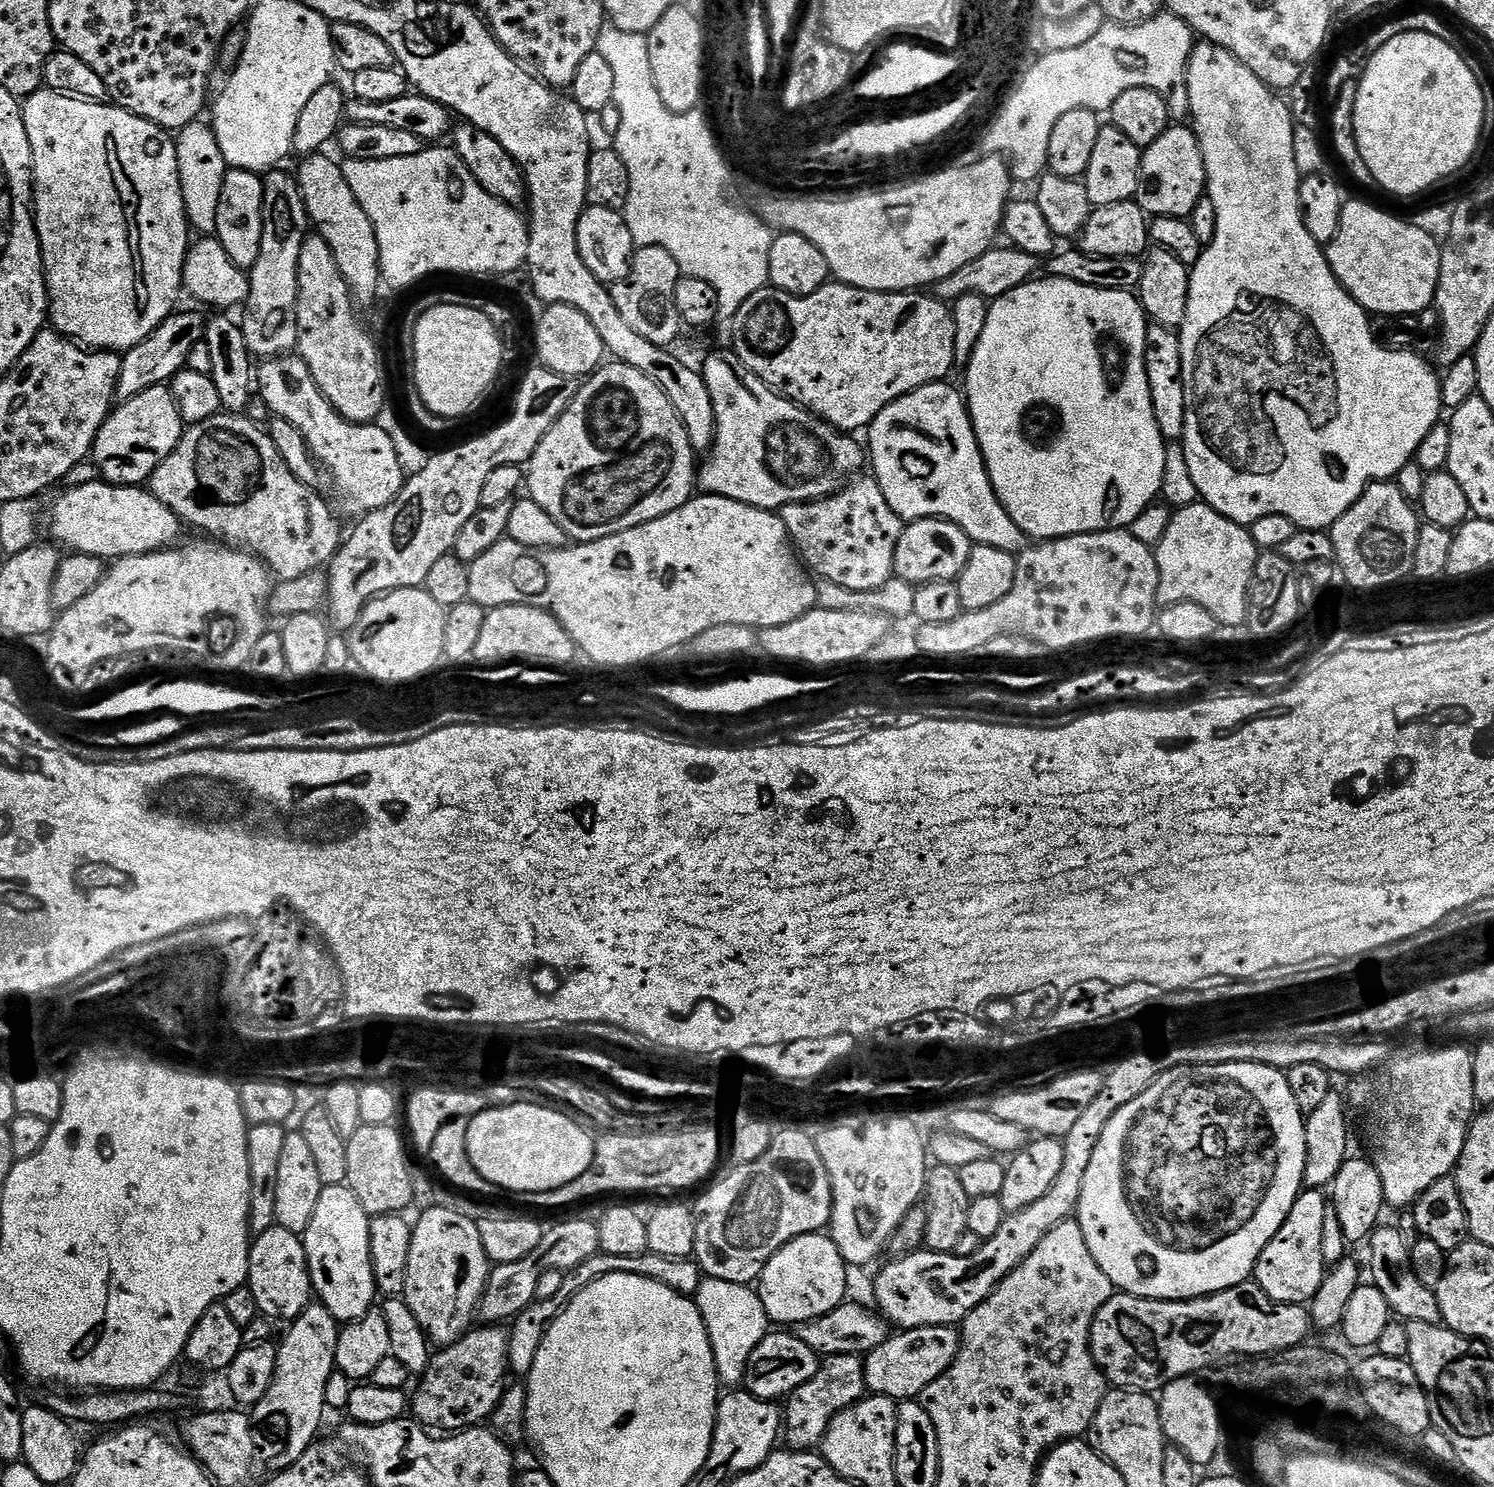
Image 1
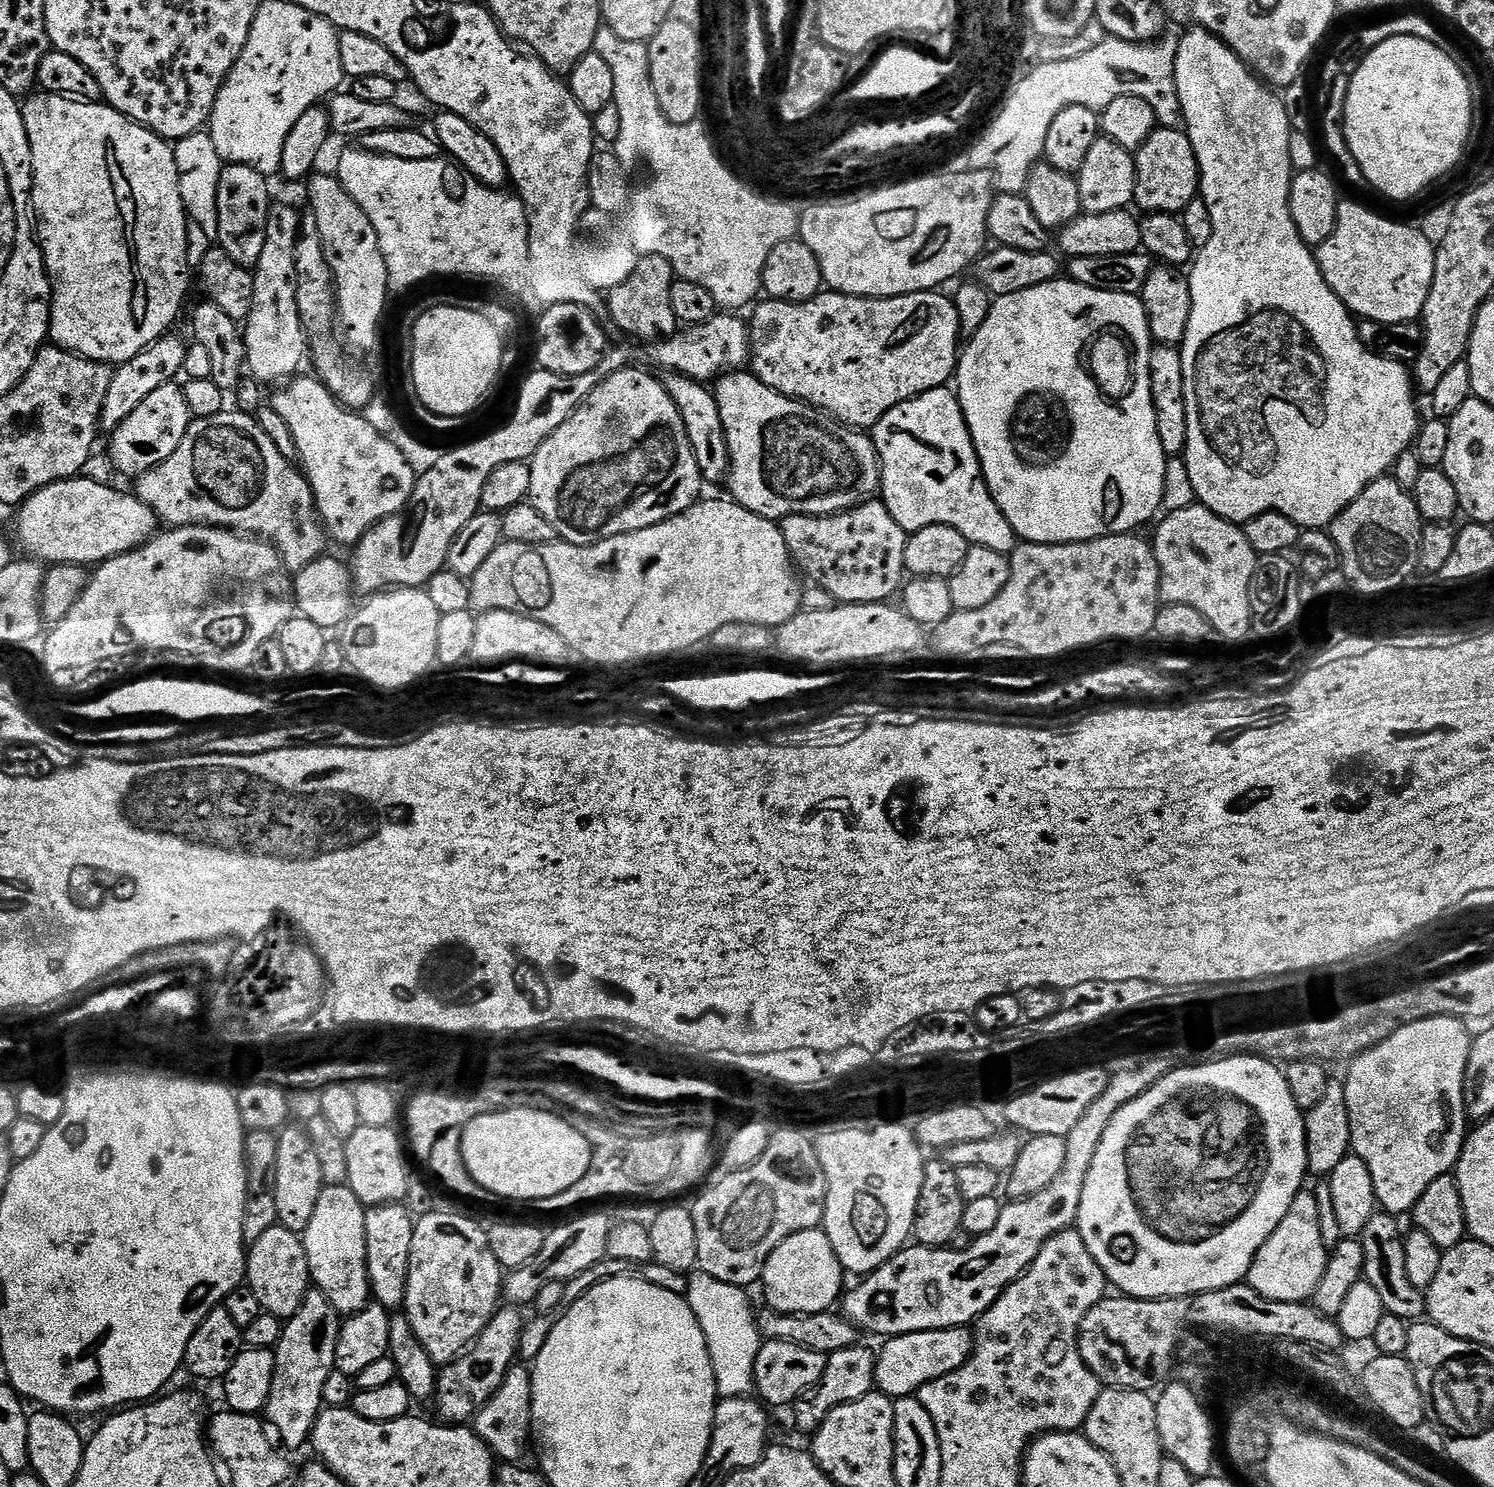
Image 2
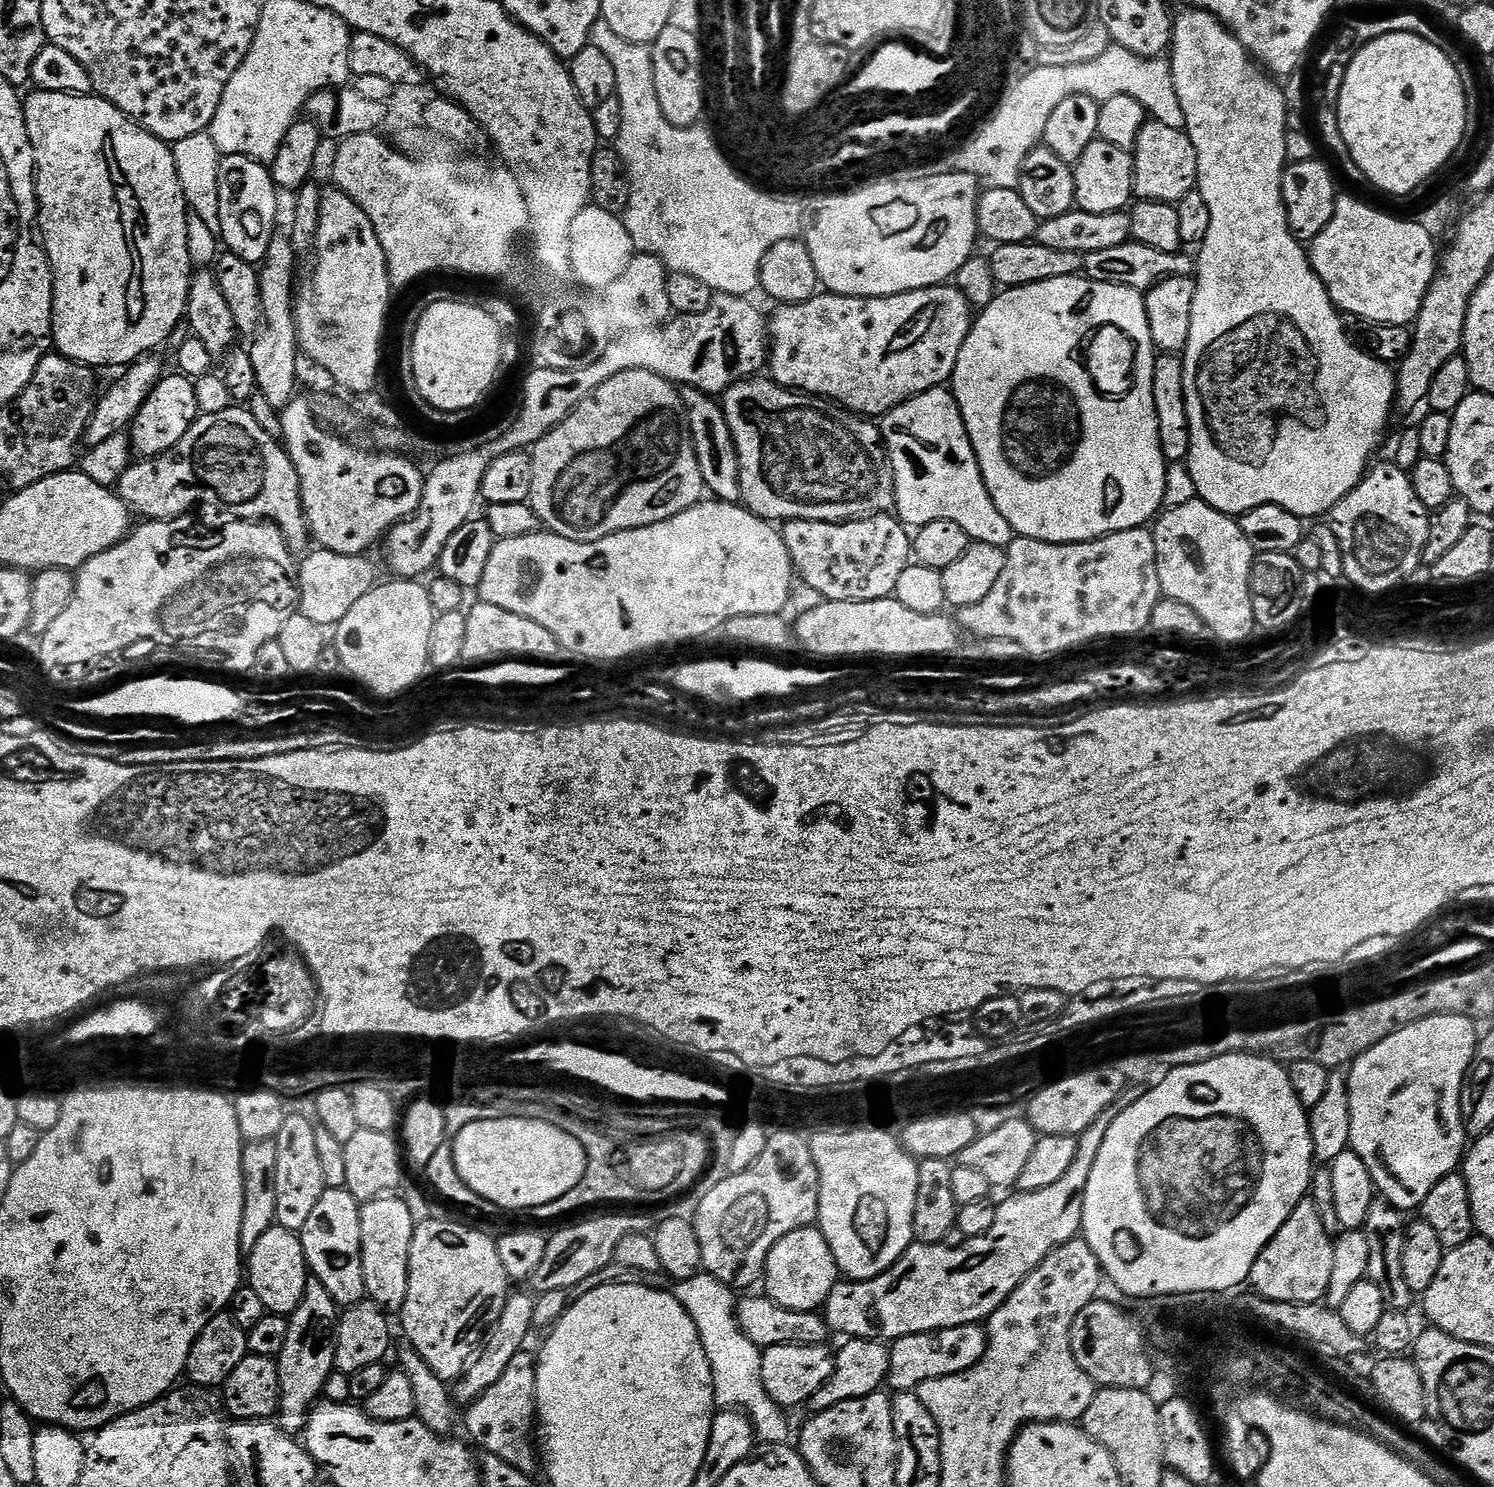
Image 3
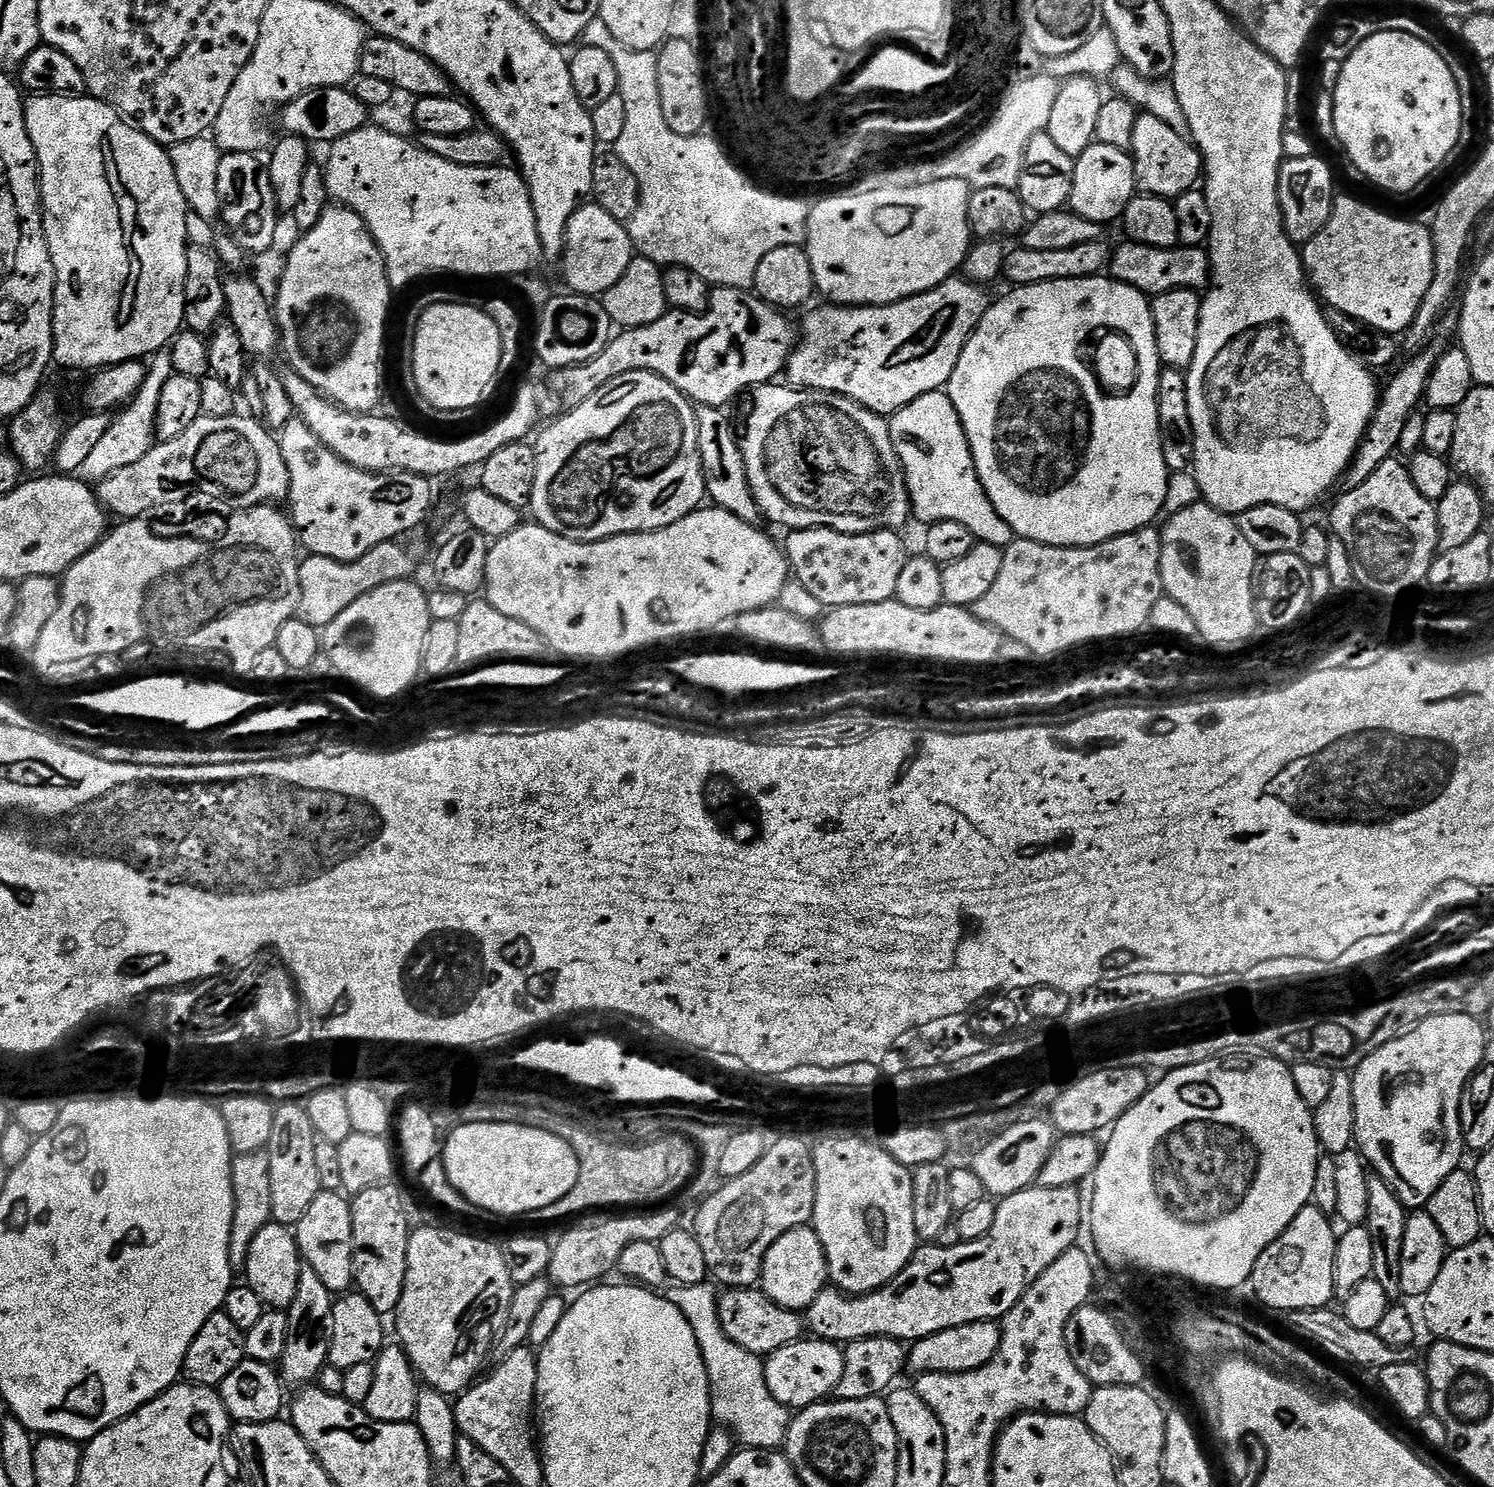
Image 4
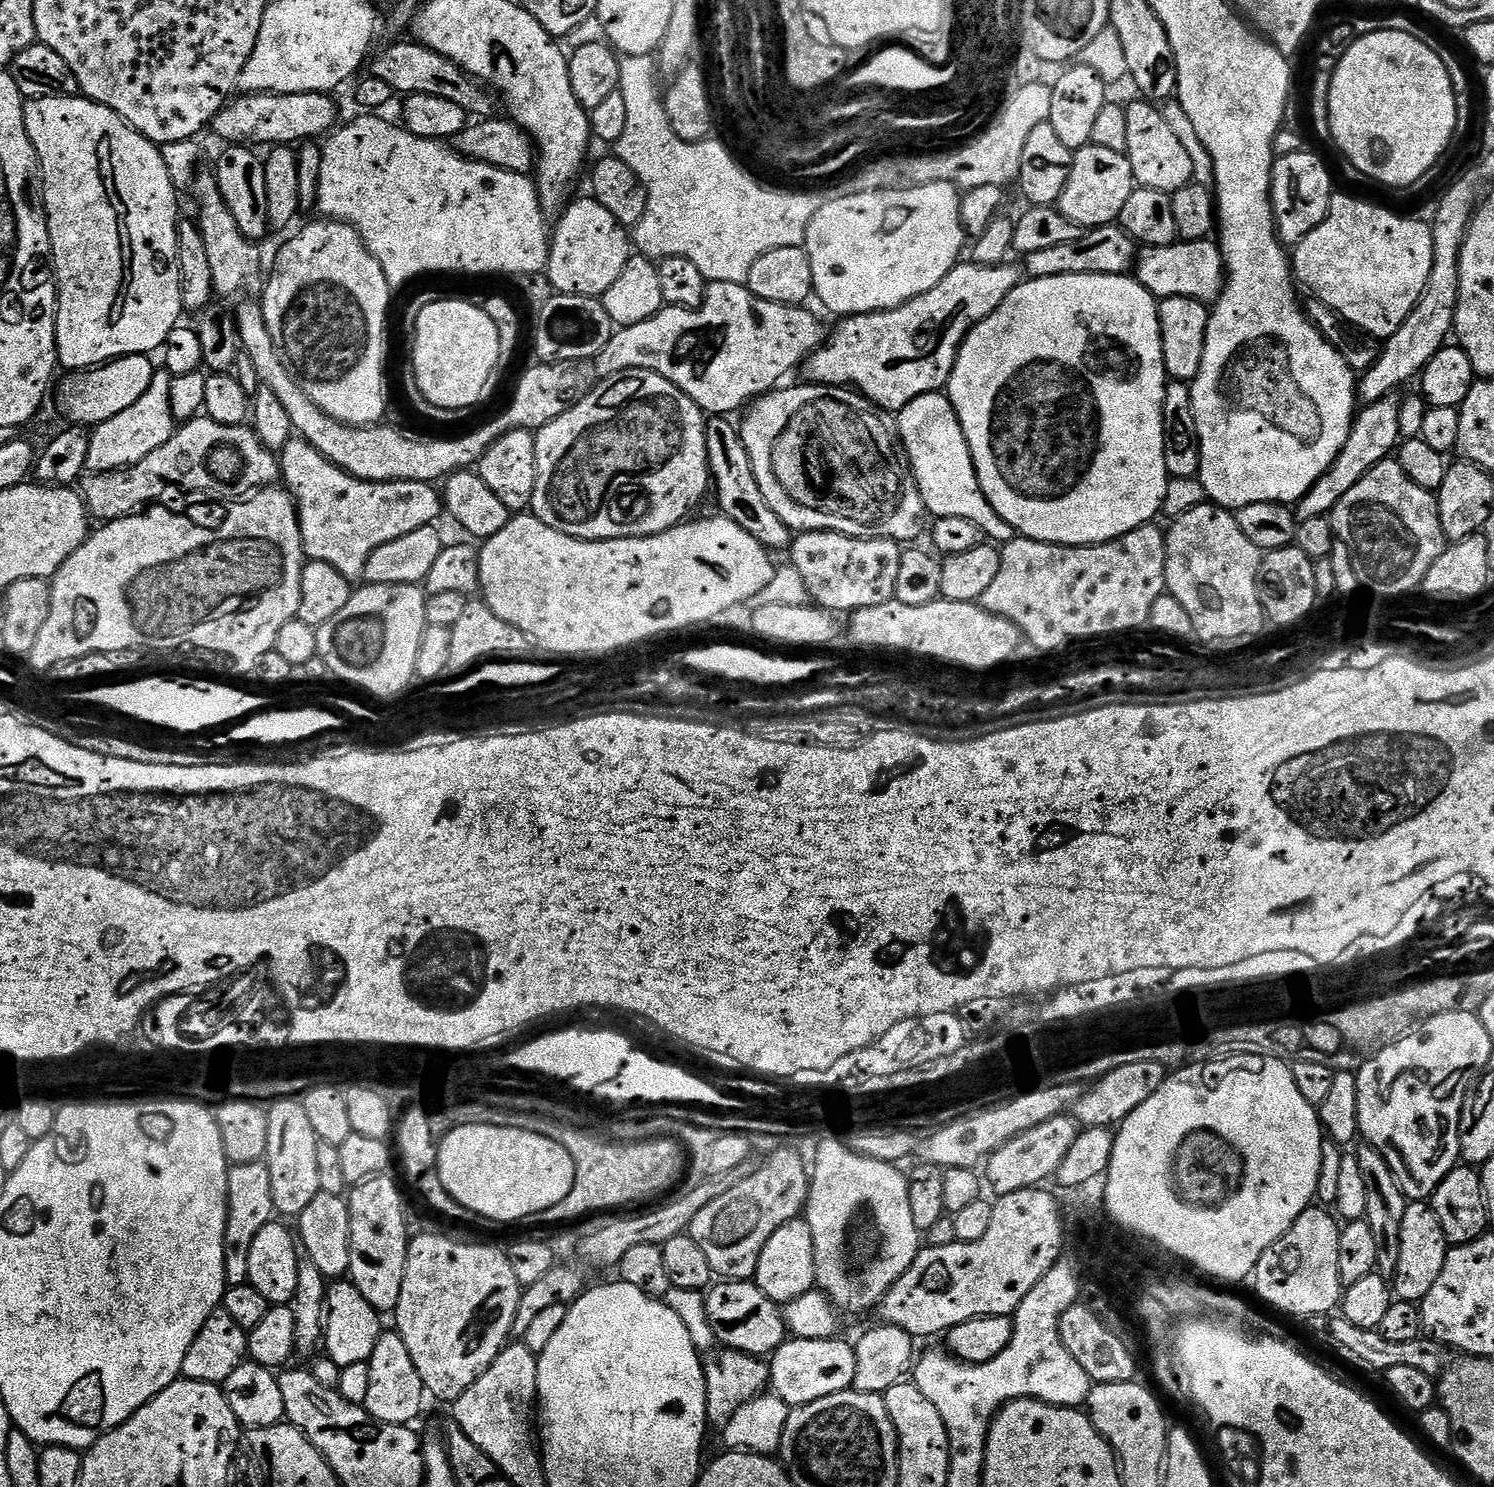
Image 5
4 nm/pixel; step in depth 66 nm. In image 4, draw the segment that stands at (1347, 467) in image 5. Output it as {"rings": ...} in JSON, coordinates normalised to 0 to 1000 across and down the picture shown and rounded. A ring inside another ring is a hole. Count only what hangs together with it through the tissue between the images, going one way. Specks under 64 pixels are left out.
{"rings":[[[961,230],[956,231],[952,235],[948,236],[946,242],[942,243],[936,250],[931,251],[932,256],[929,259],[926,259],[922,266],[921,278],[918,279],[917,286],[914,289],[913,296],[910,298],[910,301],[908,307],[905,309],[905,312],[898,321],[898,325],[900,329],[908,328],[925,313],[925,311],[932,309],[935,306],[937,298],[938,297],[938,289],[941,287],[943,281],[948,279],[950,272],[954,271],[953,263],[954,257],[957,257],[957,252],[960,246],[965,239],[965,234]]]}

